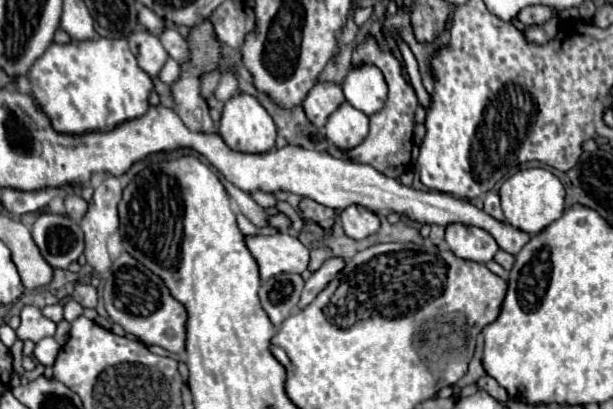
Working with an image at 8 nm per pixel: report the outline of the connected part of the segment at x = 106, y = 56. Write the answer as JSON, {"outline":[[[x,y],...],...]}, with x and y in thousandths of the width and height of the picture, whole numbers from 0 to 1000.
{"outline":[[[160,93],[114,108],[85,103],[52,156],[52,230],[82,284],[85,308],[108,328],[183,318],[202,293],[235,284],[248,196],[225,161],[206,93]]]}

